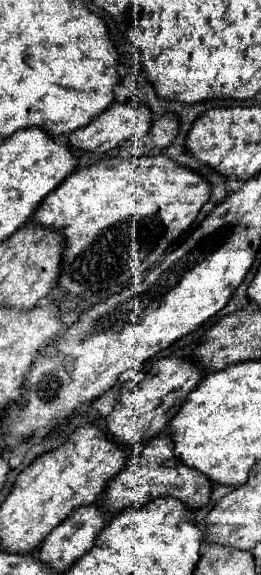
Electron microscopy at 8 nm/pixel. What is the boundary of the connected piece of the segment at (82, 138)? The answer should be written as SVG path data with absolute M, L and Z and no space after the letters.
M111 104L91 124L69 134L69 146L73 150L109 152L121 144L121 140L139 138L149 132L151 110L145 106L133 108L133 104Z

